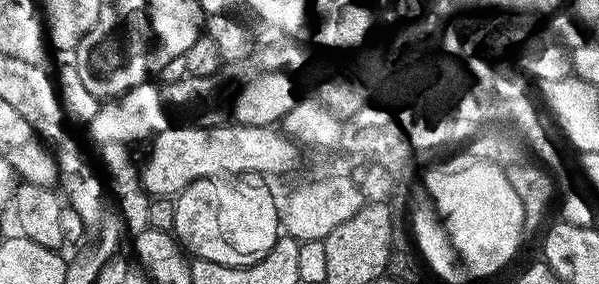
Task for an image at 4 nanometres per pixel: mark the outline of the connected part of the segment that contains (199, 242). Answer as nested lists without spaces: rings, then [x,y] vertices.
[[[213,178],[210,180],[196,180],[193,184],[188,184],[178,193],[174,200],[174,220],[172,222],[171,231],[174,233],[175,239],[178,241],[181,249],[185,253],[191,254],[198,260],[209,260],[210,262],[218,262],[225,264],[231,268],[241,267],[249,262],[255,261],[257,258],[270,251],[276,244],[278,239],[278,229],[280,228],[280,214],[278,211],[277,197],[272,197],[272,192],[263,184],[260,178]]]

